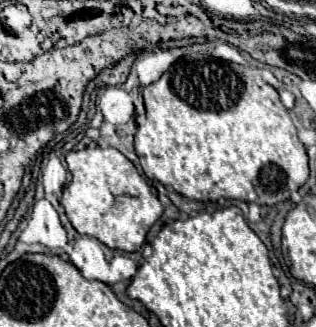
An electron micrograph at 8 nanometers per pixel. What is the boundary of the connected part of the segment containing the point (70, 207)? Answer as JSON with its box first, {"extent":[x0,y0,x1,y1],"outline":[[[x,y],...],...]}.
{"extent":[60,146,164,252],"outline":[[[98,146],[72,150],[68,152],[66,162],[72,180],[64,188],[60,204],[64,206],[76,232],[98,238],[108,248],[136,252],[144,244],[150,226],[162,216],[164,210],[136,166],[116,148]]]}

